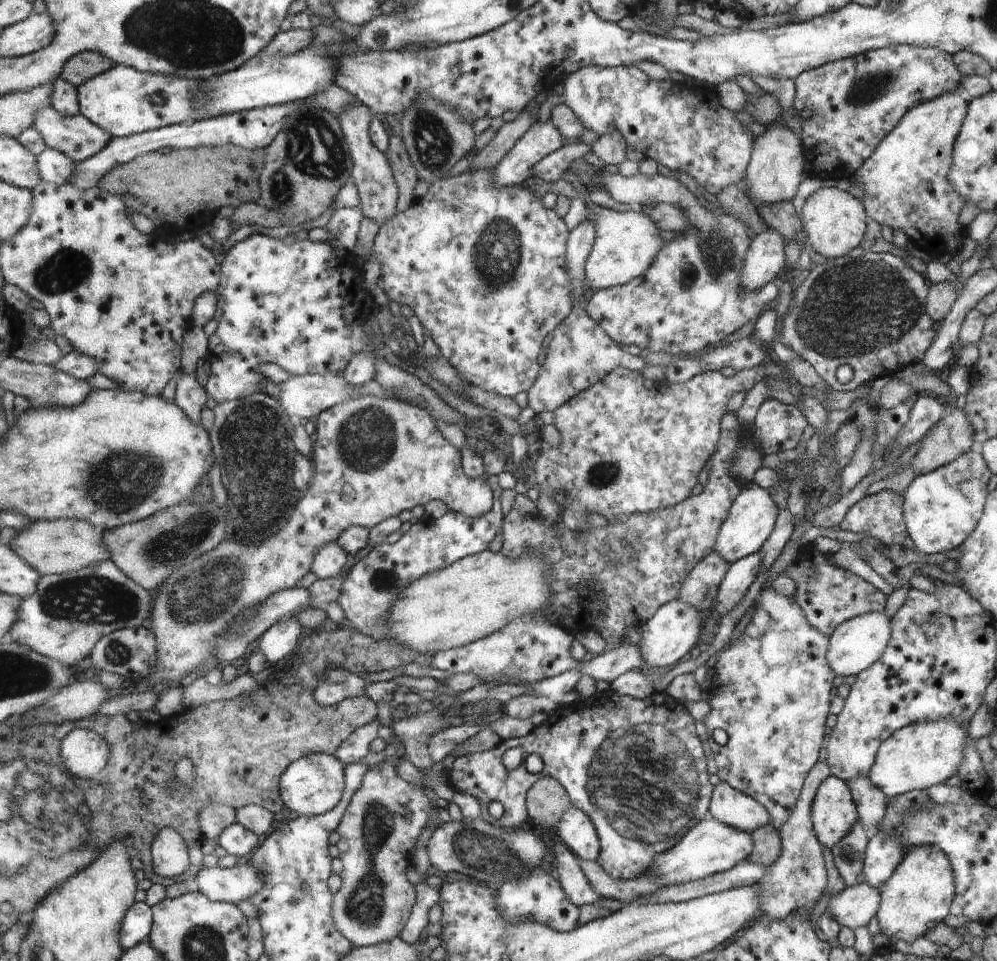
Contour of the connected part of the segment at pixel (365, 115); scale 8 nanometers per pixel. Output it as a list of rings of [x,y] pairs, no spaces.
[[[358,100],[350,102],[337,118],[347,138],[347,144],[351,148],[350,154],[354,160],[352,182],[359,192],[359,204],[363,215],[372,220],[378,228],[388,226],[388,222],[392,222],[392,218],[396,218],[396,214],[399,213],[399,186],[395,182],[394,170],[387,155],[371,142],[370,124],[373,118],[368,112],[368,107]]]

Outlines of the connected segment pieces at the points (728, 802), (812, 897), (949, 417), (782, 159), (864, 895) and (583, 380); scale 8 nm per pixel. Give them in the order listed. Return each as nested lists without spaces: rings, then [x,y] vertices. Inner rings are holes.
[[[724,781],[718,782],[712,794],[710,816],[726,826],[749,833],[771,822],[771,813],[763,803]]]
[[[827,760],[816,762],[803,786],[795,808],[787,824],[781,828],[781,854],[780,858],[768,867],[766,876],[755,885],[760,890],[760,908],[763,914],[775,920],[784,920],[799,908],[814,908],[819,898],[824,894],[828,883],[828,874],[824,866],[823,846],[812,830],[810,808],[812,800],[818,790],[819,784],[830,775],[830,766]]]
[[[964,409],[944,415],[924,436],[920,449],[910,460],[917,475],[936,470],[975,448],[972,426]]]
[[[786,123],[768,125],[765,132],[755,138],[750,164],[742,180],[743,187],[748,188],[748,193],[758,202],[774,204],[791,201],[798,192],[800,182],[804,180],[804,164],[800,154],[800,140],[790,132]]]
[[[866,882],[845,886],[837,896],[832,895],[826,911],[841,927],[848,926],[853,931],[860,926],[874,927],[882,898],[881,891]]]
[[[576,301],[571,316],[552,334],[552,341],[545,349],[542,372],[528,390],[527,406],[534,410],[535,414],[554,412],[559,406],[566,405],[571,398],[583,390],[590,389],[595,382],[619,367],[642,371],[644,360],[638,355],[630,356],[630,353],[624,352],[603,327],[582,308],[579,301]]]

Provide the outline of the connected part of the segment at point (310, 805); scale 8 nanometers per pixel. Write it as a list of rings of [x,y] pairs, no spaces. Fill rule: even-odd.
[[[314,753],[291,762],[282,776],[284,806],[300,816],[318,816],[335,809],[346,788],[346,768],[334,754]]]

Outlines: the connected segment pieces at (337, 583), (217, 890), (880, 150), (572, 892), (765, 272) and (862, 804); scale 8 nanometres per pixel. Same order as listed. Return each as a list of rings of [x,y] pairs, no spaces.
[[[347,554],[348,562],[344,564],[344,568],[338,572],[336,576],[328,579],[316,579],[308,592],[310,592],[310,600],[312,605],[310,608],[317,608],[318,610],[324,610],[326,604],[338,600],[340,593],[342,592],[342,583],[348,576],[350,569],[354,566],[353,559],[356,554]]]
[[[248,863],[232,868],[205,866],[197,880],[208,898],[230,904],[254,897],[264,886],[260,871]]]
[[[956,91],[942,94],[934,100],[924,102],[923,105],[911,108],[900,119],[898,126],[891,130],[876,147],[868,162],[864,162],[853,180],[863,191],[864,206],[872,220],[876,220],[882,226],[888,226],[892,230],[900,229],[908,236],[911,245],[927,251],[934,259],[941,256],[940,252],[952,252],[956,244],[960,242],[958,236],[958,214],[960,214],[960,204],[962,195],[952,186],[949,174],[954,162],[955,142],[958,140],[960,129],[966,120],[968,106],[970,102]]]
[[[554,840],[553,853],[558,860],[558,878],[566,891],[568,898],[571,899],[576,906],[584,904],[594,904],[606,906],[609,912],[616,912],[623,907],[619,900],[608,900],[596,896],[596,892],[592,890],[592,886],[588,884],[586,875],[582,872],[580,860],[577,856],[560,840]]]
[[[770,228],[754,235],[743,268],[743,284],[748,290],[758,290],[786,275],[787,246],[783,240],[779,231]]]
[[[869,776],[857,777],[849,783],[851,794],[858,805],[859,821],[869,834],[876,831],[887,814],[887,795],[871,781]]]

